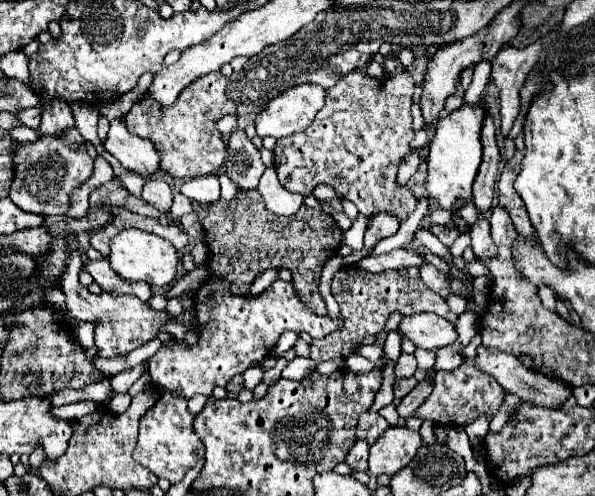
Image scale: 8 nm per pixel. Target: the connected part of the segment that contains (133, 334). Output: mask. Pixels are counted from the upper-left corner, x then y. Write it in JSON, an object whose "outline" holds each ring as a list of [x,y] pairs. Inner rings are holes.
{"outline":[[[71,236],[69,244],[71,244],[71,256],[67,260],[67,270],[61,276],[61,290],[67,294],[69,314],[95,324],[95,346],[97,346],[99,356],[111,358],[115,354],[127,354],[127,352],[143,346],[145,342],[153,340],[159,334],[161,326],[165,326],[167,322],[173,322],[173,320],[179,320],[187,330],[191,330],[195,326],[195,310],[193,308],[189,308],[173,318],[173,316],[169,316],[167,310],[153,310],[147,302],[141,302],[137,296],[113,296],[109,292],[101,292],[101,294],[89,292],[79,282],[81,268],[75,266],[75,262],[83,262],[77,240]]]}

